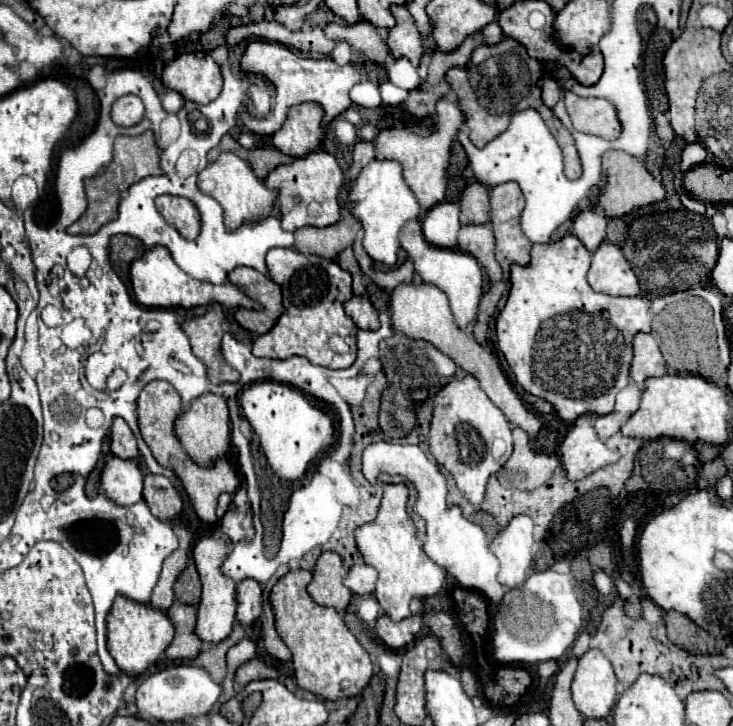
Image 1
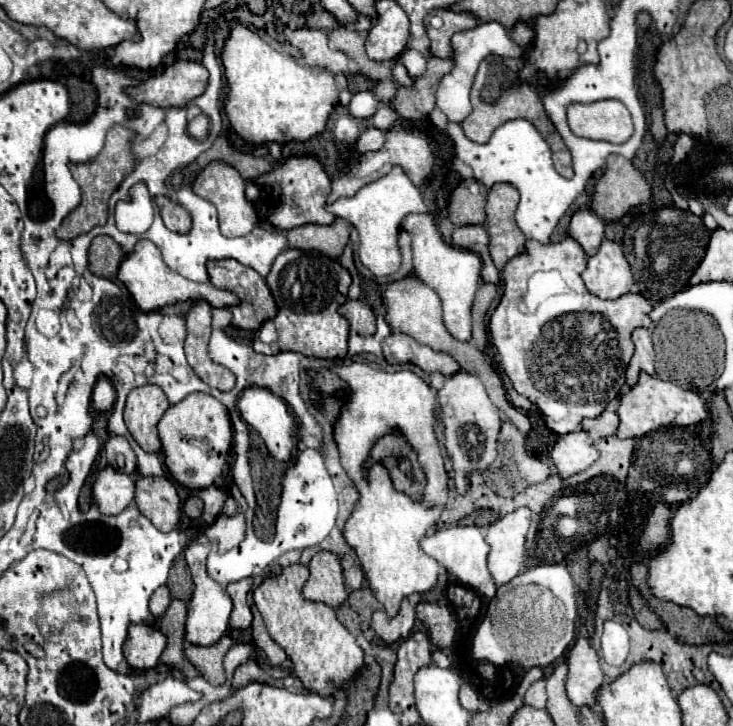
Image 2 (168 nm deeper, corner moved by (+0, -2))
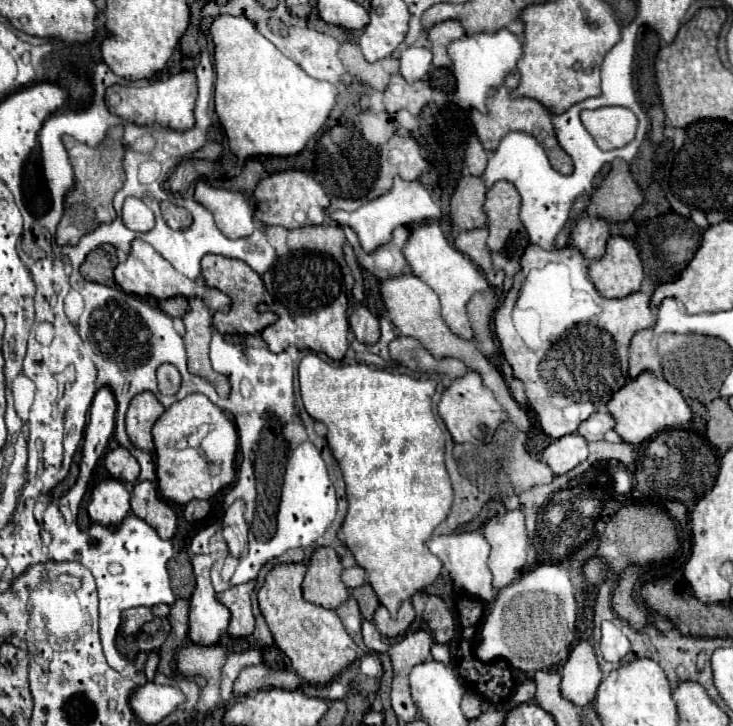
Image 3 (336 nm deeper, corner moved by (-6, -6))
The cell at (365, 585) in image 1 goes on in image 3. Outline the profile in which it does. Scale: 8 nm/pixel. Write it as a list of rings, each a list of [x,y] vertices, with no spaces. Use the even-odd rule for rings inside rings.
[[[353,566],[353,568],[345,568],[343,570],[343,582],[349,586],[349,588],[357,588],[365,582],[365,570],[361,566]]]

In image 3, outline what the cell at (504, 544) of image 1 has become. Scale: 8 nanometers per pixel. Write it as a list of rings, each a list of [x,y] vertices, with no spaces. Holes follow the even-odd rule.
[[[519,510],[493,516],[483,526],[483,536],[491,544],[489,568],[493,572],[493,586],[497,590],[509,586],[527,562],[527,532],[525,518]]]

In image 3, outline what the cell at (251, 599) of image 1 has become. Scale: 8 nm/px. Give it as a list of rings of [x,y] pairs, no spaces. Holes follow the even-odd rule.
[[[255,580],[233,586],[221,594],[217,594],[217,600],[221,604],[225,604],[231,612],[231,622],[227,626],[227,632],[233,638],[245,638],[249,634],[253,634],[253,626],[255,626],[255,618],[251,612],[251,592],[255,590]]]

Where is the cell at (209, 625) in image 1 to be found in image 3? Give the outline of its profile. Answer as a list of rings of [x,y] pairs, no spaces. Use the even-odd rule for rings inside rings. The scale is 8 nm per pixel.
[[[213,554],[193,556],[193,570],[197,586],[191,594],[191,612],[189,612],[189,638],[195,644],[211,646],[229,626],[229,610],[217,600],[211,586],[209,568],[215,562]]]

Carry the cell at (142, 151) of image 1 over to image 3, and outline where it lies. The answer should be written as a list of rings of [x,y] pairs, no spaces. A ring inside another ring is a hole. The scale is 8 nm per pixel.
[[[121,124],[111,126],[107,130],[105,140],[95,148],[77,142],[71,136],[63,136],[63,146],[69,154],[69,162],[71,162],[73,174],[75,174],[75,186],[65,196],[63,218],[61,218],[61,222],[57,226],[57,234],[55,234],[57,246],[75,246],[79,242],[79,238],[93,232],[99,224],[111,222],[115,218],[113,194],[125,182],[125,172],[123,172],[123,164],[121,164],[125,150],[123,150],[121,140],[123,140],[123,126]]]

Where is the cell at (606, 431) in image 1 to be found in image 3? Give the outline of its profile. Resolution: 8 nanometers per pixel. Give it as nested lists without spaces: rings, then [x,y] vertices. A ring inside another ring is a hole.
[[[599,410],[591,414],[585,422],[579,424],[577,434],[581,434],[585,440],[601,440],[607,430],[615,426],[615,420],[609,416],[607,410]]]

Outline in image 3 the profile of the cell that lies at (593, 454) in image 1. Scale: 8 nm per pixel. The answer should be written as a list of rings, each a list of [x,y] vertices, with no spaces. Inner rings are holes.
[[[567,434],[563,438],[553,440],[543,450],[541,456],[555,474],[565,474],[577,464],[581,464],[589,456],[589,450],[587,450],[587,442],[583,436]]]

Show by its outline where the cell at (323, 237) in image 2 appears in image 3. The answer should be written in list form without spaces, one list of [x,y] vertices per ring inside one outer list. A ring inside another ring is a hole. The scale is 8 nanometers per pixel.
[[[303,226],[289,230],[289,250],[319,250],[331,256],[343,256],[345,234],[341,226]]]

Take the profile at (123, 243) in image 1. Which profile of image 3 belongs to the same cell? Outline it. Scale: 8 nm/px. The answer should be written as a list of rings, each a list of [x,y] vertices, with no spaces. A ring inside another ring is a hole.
[[[103,244],[87,254],[79,272],[89,282],[99,282],[103,286],[115,286],[113,270],[117,266],[117,254],[111,244]]]

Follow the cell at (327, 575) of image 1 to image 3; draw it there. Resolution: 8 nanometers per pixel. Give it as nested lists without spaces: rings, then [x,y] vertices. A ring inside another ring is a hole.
[[[317,548],[303,580],[303,598],[311,604],[335,610],[349,598],[347,586],[341,580],[341,570],[339,556],[333,548]]]

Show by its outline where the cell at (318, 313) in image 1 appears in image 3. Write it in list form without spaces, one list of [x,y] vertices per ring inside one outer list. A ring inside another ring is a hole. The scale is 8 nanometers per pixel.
[[[313,250],[279,256],[263,274],[263,284],[273,298],[271,310],[279,316],[275,324],[261,332],[269,350],[283,352],[287,346],[297,346],[299,350],[323,352],[333,360],[341,360],[345,356],[349,348],[347,296],[341,268],[331,256]]]

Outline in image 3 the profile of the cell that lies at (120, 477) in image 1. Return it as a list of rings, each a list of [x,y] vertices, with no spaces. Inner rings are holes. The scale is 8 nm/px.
[[[113,478],[103,480],[91,494],[87,512],[93,522],[103,526],[115,526],[129,514],[129,488]]]

